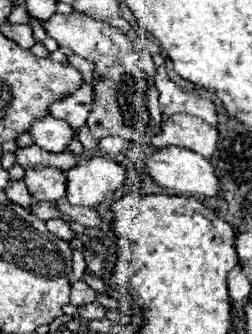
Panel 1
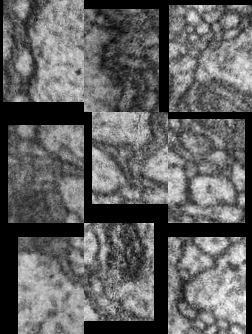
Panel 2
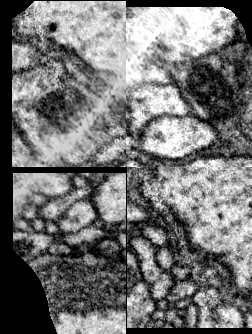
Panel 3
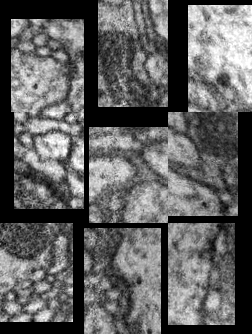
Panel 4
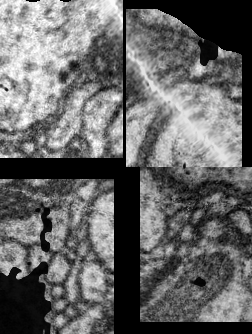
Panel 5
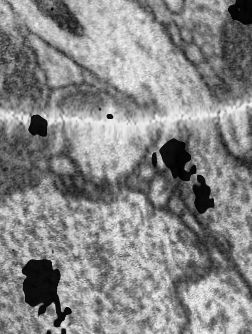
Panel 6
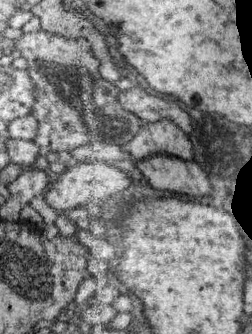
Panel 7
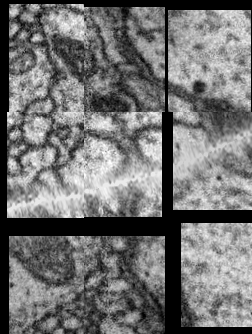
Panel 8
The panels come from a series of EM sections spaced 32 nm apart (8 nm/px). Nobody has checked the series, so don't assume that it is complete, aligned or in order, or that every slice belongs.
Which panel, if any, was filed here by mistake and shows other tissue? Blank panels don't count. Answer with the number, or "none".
6

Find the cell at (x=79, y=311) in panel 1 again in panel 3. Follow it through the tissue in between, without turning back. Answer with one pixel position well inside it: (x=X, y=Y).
(x=185, y=289)

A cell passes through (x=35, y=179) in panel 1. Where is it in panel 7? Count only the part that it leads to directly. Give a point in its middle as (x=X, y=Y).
(x=32, y=183)

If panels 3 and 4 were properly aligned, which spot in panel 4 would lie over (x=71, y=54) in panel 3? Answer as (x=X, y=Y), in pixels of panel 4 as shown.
(x=145, y=10)

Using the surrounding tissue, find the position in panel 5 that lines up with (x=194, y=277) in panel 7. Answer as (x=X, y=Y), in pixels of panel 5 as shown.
(x=236, y=140)

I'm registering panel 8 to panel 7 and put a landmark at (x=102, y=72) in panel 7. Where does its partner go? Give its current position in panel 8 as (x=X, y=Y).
(x=104, y=53)

